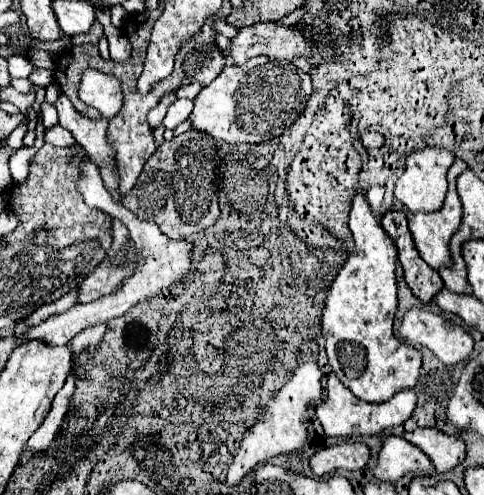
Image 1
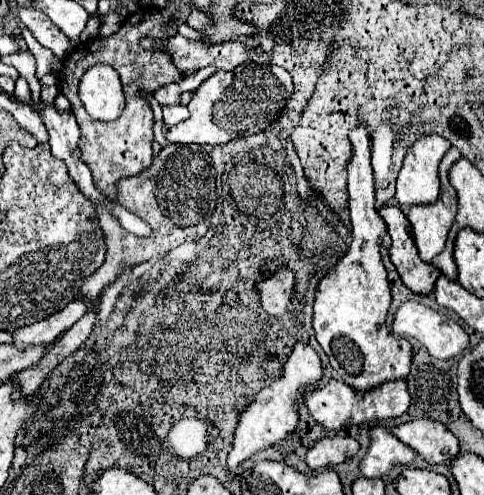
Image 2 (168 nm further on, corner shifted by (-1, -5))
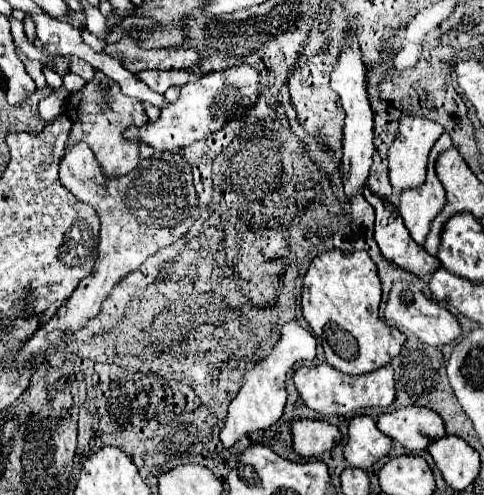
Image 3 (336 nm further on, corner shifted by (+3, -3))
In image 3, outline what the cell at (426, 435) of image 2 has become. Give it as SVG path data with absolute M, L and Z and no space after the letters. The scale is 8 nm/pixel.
M406 405L390 413L382 413L376 421L378 429L408 451L424 451L432 439L446 435L444 421L428 407Z

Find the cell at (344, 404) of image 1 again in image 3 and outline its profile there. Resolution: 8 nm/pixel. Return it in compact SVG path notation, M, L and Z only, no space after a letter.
M320 363L316 367L300 367L294 373L294 385L300 397L304 399L304 403L320 415L344 415L344 413L356 413L368 407L388 407L396 397L392 365L380 367L372 373L356 375L356 377L344 375L334 367L330 367L328 363Z

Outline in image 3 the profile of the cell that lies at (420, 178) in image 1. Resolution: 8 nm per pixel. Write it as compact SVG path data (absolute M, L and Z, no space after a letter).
M408 115L400 121L398 135L388 149L388 171L390 171L388 177L396 191L402 191L406 187L420 187L424 183L430 147L438 141L442 131L444 131L444 127L440 123L432 123L430 119L420 117L420 115Z

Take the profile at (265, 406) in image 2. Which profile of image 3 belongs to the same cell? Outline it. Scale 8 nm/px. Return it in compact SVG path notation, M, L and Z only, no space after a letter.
M298 321L286 323L282 327L280 341L262 361L258 361L252 369L244 373L244 383L228 405L228 415L220 429L220 439L226 449L230 449L242 435L268 429L272 423L276 423L282 417L282 411L286 405L284 381L286 381L288 369L302 359L314 359L314 357L316 357L316 339L312 337L312 333L306 331Z

